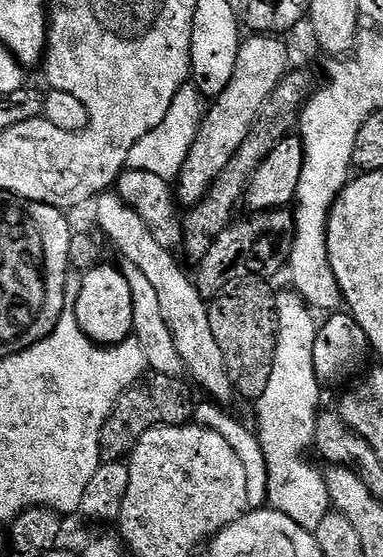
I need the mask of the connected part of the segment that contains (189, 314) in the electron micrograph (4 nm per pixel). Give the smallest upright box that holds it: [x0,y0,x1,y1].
[93,191,210,335]

